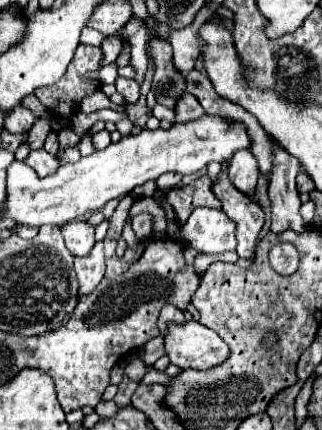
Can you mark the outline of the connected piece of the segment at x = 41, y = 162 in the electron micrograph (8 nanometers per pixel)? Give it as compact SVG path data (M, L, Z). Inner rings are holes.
M44 149L30 151L30 155L28 155L24 161L26 161L26 165L30 165L34 171L38 171L38 175L50 175L50 173L54 173L54 171L60 167L58 157L46 153Z

